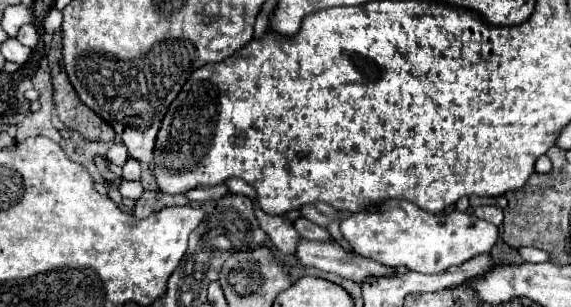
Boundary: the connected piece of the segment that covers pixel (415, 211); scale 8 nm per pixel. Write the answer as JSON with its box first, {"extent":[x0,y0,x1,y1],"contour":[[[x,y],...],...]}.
{"extent":[341,200,499,274],"contour":[[[387,200],[379,206],[379,210],[369,208],[365,212],[355,212],[343,218],[341,232],[357,254],[379,260],[385,266],[407,266],[409,270],[415,270],[421,274],[439,274],[451,266],[459,266],[475,258],[477,254],[489,252],[495,246],[499,236],[499,228],[495,224],[487,224],[485,220],[479,220],[471,212],[453,210],[453,212],[441,212],[441,214],[429,214],[407,200]]]}

